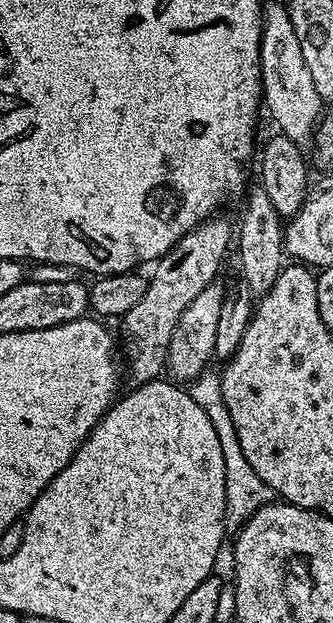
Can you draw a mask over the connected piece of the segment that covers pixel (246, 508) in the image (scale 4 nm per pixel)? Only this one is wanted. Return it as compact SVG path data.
M204 370L195 380L190 381L189 391L193 402L209 414L209 422L213 422L213 430L217 430L217 438L221 442L221 454L225 458L225 494L227 495L227 522L226 527L238 530L247 523L254 512L261 510L261 506L272 503L271 488L261 478L257 478L257 470L249 466L245 454L241 454L241 442L237 442L237 430L233 430L233 418L229 418L229 410L225 410L225 402L219 385L218 371Z

